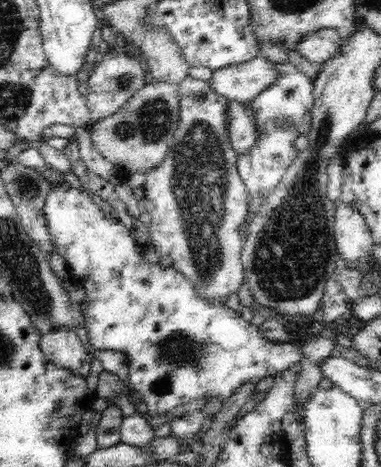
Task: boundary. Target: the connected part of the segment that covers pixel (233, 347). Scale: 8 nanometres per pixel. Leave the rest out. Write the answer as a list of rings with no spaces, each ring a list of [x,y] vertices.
[[[63,183],[54,186],[48,194],[44,205],[45,220],[47,221],[47,229],[53,237],[53,243],[57,247],[57,252],[66,260],[66,268],[69,274],[69,278],[75,280],[75,282],[80,283],[80,286],[85,289],[86,296],[82,302],[79,302],[79,307],[83,309],[83,315],[85,315],[85,322],[83,326],[86,329],[87,336],[89,338],[89,343],[91,347],[98,352],[101,350],[107,351],[119,351],[126,354],[128,358],[128,382],[129,386],[133,390],[139,391],[141,393],[141,398],[145,401],[143,408],[146,408],[149,414],[153,416],[163,416],[163,420],[169,420],[165,415],[170,410],[173,410],[176,406],[181,406],[181,404],[187,404],[193,399],[205,398],[206,403],[210,402],[212,398],[221,398],[224,401],[235,392],[236,388],[244,385],[247,381],[259,381],[265,376],[275,376],[284,370],[289,369],[291,364],[297,364],[302,361],[303,351],[301,347],[296,343],[271,343],[266,338],[263,338],[259,332],[259,326],[253,323],[248,323],[241,317],[241,312],[234,311],[233,309],[226,308],[226,306],[221,304],[212,304],[204,298],[197,297],[196,292],[192,288],[189,280],[186,280],[180,272],[172,272],[172,268],[167,268],[163,270],[160,263],[151,264],[144,255],[141,255],[141,248],[143,246],[139,245],[131,231],[122,225],[115,218],[106,218],[103,210],[97,206],[95,200],[92,196],[89,196],[87,192],[81,191],[81,189],[73,188],[70,184]]]

